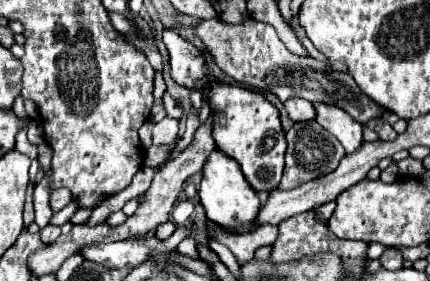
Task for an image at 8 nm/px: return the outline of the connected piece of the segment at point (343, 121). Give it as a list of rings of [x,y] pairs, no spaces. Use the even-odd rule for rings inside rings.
[[[326,103],[312,105],[316,109],[316,121],[344,145],[346,153],[352,153],[362,145],[362,125],[358,125],[358,121],[354,121],[344,109]]]

